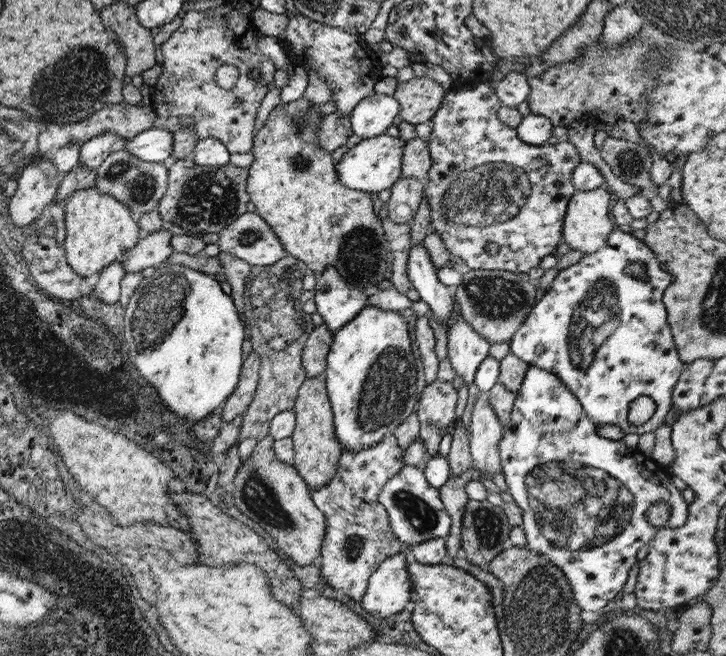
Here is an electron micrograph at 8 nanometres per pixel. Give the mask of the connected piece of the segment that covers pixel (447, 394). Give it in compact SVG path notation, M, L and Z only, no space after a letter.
M435 379L418 395L418 438L424 444L426 459L438 452L438 444L455 424L457 393L451 381Z

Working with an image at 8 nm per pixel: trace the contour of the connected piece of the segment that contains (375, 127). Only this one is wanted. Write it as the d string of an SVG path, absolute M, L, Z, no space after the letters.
M371 93L364 96L348 114L351 132L361 138L381 136L398 116L399 105L392 95Z

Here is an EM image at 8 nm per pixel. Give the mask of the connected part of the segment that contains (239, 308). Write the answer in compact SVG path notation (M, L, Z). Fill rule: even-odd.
M219 251L218 259L222 264L221 274L225 276L224 278L231 288L229 298L234 304L235 311L241 315L244 313L243 289L245 279L251 270L251 265L223 251Z

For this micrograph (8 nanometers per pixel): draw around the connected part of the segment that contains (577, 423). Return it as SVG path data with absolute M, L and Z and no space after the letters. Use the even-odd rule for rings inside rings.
M528 365L515 393L510 419L507 426L502 427L498 455L507 493L522 510L520 525L524 530L525 546L563 573L572 599L583 614L599 612L623 588L629 568L637 561L637 550L649 543L663 527L682 525L688 504L672 486L666 466L637 448L625 446L621 439L607 440L597 436L596 425L554 374ZM657 501L669 505L670 510L661 528L649 524L644 517L647 508Z

